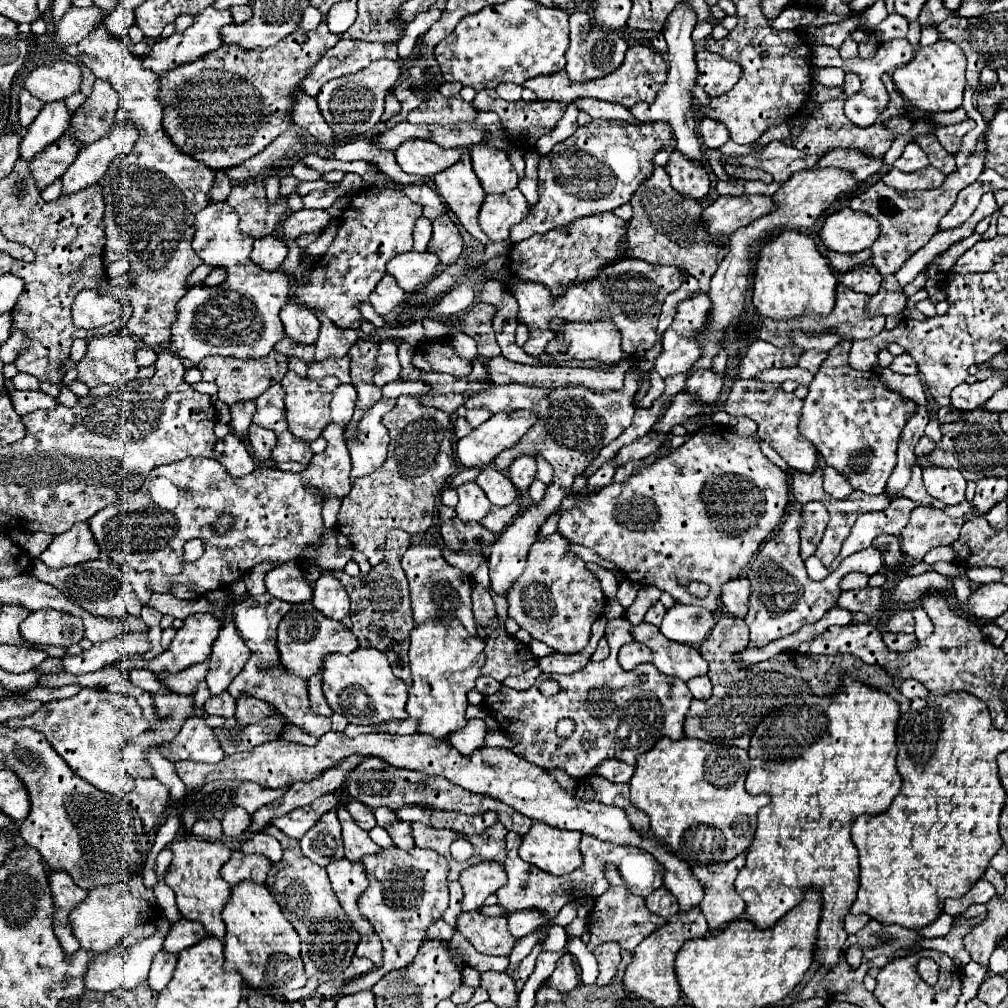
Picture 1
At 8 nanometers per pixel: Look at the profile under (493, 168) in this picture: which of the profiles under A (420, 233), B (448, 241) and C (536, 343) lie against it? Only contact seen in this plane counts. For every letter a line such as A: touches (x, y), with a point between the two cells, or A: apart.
A: apart
B: apart
C: apart

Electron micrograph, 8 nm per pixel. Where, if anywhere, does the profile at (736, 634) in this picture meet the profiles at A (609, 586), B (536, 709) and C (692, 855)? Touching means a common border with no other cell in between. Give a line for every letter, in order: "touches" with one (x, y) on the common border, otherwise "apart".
A: apart
B: touches (685, 718)
C: touches (693, 738)

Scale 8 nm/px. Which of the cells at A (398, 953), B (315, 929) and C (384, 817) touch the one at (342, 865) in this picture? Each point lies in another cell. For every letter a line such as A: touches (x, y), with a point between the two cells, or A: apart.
A: touches (361, 894)
B: touches (340, 903)
C: apart

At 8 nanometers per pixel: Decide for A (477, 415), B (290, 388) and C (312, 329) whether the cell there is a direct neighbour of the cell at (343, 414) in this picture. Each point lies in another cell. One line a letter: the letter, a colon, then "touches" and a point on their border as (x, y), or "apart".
A: apart
B: touches (330, 401)
C: apart

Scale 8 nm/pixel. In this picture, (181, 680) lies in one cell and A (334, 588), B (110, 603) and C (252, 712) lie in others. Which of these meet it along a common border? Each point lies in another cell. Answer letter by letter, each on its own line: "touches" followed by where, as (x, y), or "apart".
A: apart
B: apart
C: apart

